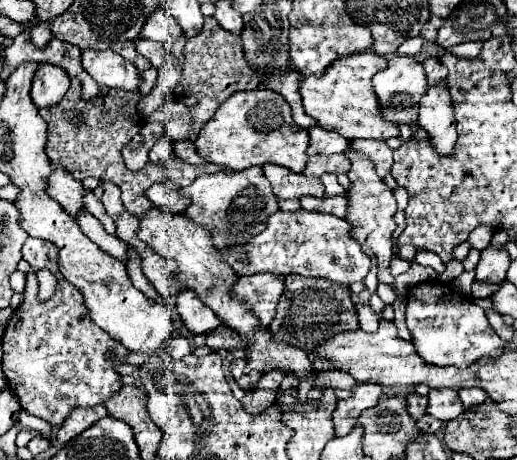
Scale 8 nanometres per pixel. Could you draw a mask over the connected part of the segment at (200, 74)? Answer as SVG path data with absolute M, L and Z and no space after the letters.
M213 16L205 18L205 26L199 36L187 40L182 73L173 90L173 96L176 101L189 108L193 134L197 134L199 128L203 128L203 124L215 114L215 110L221 106L225 98L239 90L255 90L259 86L259 76L247 66L242 44L241 36L223 30L219 24L215 24Z

